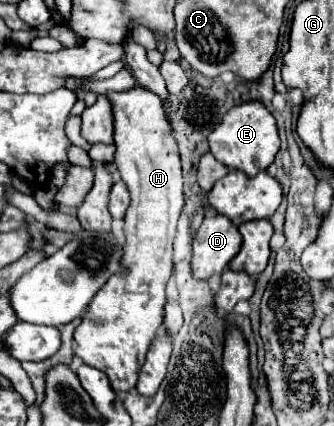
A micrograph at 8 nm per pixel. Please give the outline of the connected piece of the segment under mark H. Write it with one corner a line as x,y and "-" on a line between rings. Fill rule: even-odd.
133,86
125,92
109,92
107,96
115,126
115,166
131,194
121,256
127,272
113,274
89,304
87,314
75,328
75,354
85,364
103,370
115,392
129,392
137,384
149,342
163,324
165,286
173,270
173,240
185,200
179,152
173,144
167,144
169,124
165,122
157,94

